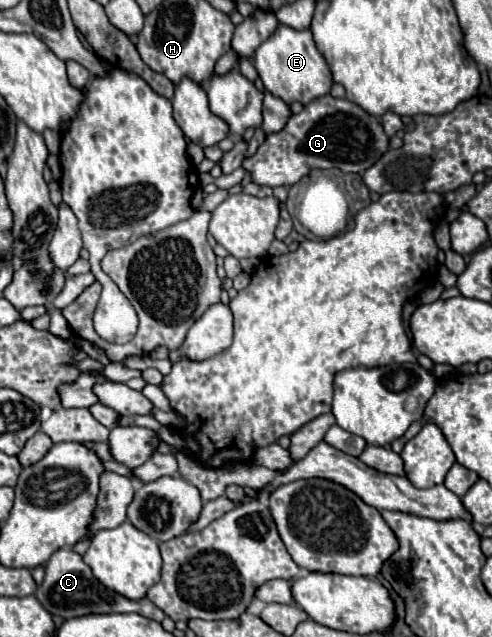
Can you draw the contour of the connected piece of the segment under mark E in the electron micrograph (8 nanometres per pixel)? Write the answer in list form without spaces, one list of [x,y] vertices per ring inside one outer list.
[[[280,25],[254,53],[254,67],[264,83],[264,87],[280,97],[284,103],[300,101],[300,103],[310,103],[316,97],[322,97],[330,91],[332,87],[332,73],[320,55],[320,51],[314,45],[312,33],[306,31],[296,31],[292,27]]]

